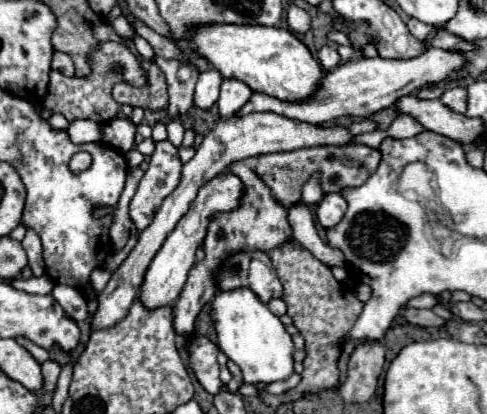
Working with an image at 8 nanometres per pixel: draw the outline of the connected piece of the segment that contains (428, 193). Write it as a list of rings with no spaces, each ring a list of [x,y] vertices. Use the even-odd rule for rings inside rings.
[[[412,162],[404,166],[398,186],[400,190],[414,190],[420,198],[432,198],[434,190],[430,180],[432,180],[432,172],[428,170],[428,166],[424,162]]]

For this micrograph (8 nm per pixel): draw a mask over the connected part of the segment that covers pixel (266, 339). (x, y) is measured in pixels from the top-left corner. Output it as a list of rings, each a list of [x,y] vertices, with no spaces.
[[[238,288],[236,292],[218,292],[212,302],[212,320],[218,334],[218,348],[240,366],[244,382],[278,382],[294,374],[294,352],[296,346],[292,336],[286,332],[278,316],[274,316],[266,304],[262,304],[256,294],[248,288]]]

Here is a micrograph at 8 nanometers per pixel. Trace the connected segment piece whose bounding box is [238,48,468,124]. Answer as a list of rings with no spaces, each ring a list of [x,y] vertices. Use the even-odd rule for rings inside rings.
[[[428,48],[416,58],[408,60],[386,60],[386,58],[362,58],[362,60],[350,60],[342,66],[338,66],[334,72],[328,72],[322,80],[320,90],[312,100],[300,102],[300,104],[288,104],[282,100],[276,100],[266,94],[254,92],[250,100],[240,108],[238,114],[250,114],[250,112],[276,112],[282,116],[288,116],[292,120],[300,122],[310,122],[310,124],[322,124],[330,122],[338,116],[370,116],[382,108],[392,106],[400,96],[414,94],[424,86],[430,84],[440,84],[444,82],[450,74],[462,70],[468,64],[466,56],[460,52],[452,50],[442,50],[442,48]]]

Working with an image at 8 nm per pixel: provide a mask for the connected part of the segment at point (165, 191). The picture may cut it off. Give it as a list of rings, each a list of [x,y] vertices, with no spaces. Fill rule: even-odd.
[[[156,142],[156,150],[150,158],[150,168],[138,184],[138,190],[130,202],[130,218],[138,230],[144,230],[164,198],[180,184],[182,162],[178,150],[168,142]]]

